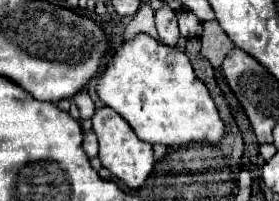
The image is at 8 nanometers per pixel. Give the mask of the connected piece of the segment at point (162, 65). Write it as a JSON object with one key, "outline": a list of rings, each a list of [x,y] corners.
{"outline":[[[148,34],[124,40],[116,48],[116,56],[112,56],[106,70],[98,76],[96,94],[130,124],[137,136],[150,144],[216,144],[224,136],[224,122],[218,116],[208,88],[196,78],[188,56],[176,48],[164,46]]]}

